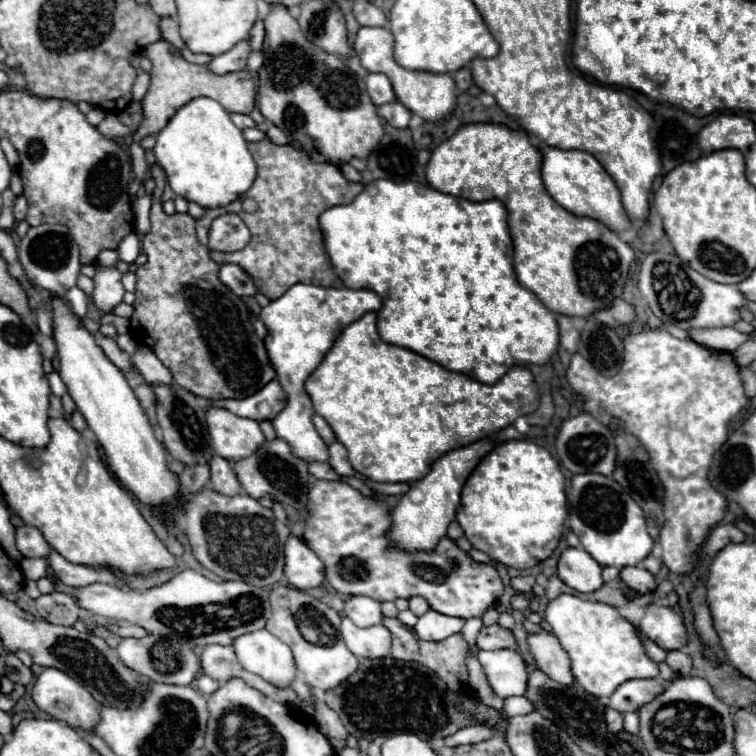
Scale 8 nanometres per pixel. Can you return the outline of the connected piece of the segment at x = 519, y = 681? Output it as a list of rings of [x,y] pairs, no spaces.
[[[479,650],[477,654],[485,678],[499,698],[523,696],[527,686],[525,660],[519,650]]]

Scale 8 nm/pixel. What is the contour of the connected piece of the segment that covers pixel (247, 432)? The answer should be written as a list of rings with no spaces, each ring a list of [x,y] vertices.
[[[209,406],[205,414],[207,428],[211,428],[211,446],[215,454],[225,460],[245,458],[245,454],[253,454],[253,450],[257,450],[257,442],[265,440],[255,420],[235,416],[229,410],[217,406]]]

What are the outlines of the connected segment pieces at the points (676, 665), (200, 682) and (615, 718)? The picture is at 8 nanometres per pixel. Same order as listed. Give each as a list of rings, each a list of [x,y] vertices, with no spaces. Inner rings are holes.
[[[669,650],[665,662],[679,676],[689,676],[689,672],[691,672],[691,658],[683,650]]]
[[[199,676],[195,684],[197,684],[197,690],[199,690],[201,694],[205,694],[205,696],[213,694],[213,690],[217,690],[217,686],[219,686],[217,680],[211,680],[211,678],[205,678],[205,676]]]
[[[613,708],[605,710],[605,720],[607,720],[609,730],[613,730],[613,734],[623,728],[623,714],[617,712],[617,710],[613,710]]]

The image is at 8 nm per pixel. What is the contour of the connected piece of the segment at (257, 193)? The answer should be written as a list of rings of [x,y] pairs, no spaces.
[[[267,136],[259,142],[249,142],[249,152],[253,154],[253,160],[257,164],[257,178],[253,182],[253,186],[245,192],[243,198],[253,198],[257,202],[257,210],[255,212],[245,212],[241,202],[243,198],[237,198],[233,200],[231,204],[227,206],[219,206],[219,208],[205,208],[205,214],[203,218],[197,220],[195,224],[195,232],[197,232],[197,238],[201,244],[207,244],[207,236],[209,236],[209,226],[211,222],[221,216],[221,214],[227,214],[227,212],[235,212],[243,218],[243,222],[247,224],[247,228],[251,230],[251,242],[239,250],[239,252],[211,252],[211,258],[217,262],[217,264],[225,264],[225,262],[231,262],[231,264],[237,264],[241,266],[249,278],[253,280],[255,288],[259,294],[265,294],[269,300],[275,300],[279,298],[289,286],[297,284],[297,282],[303,282],[303,284],[317,284],[317,286],[333,286],[333,288],[341,288],[341,280],[333,274],[331,270],[331,264],[329,264],[329,258],[323,250],[323,236],[317,226],[317,220],[319,220],[319,214],[323,210],[327,210],[329,206],[337,206],[337,204],[349,204],[361,190],[363,190],[363,184],[361,182],[349,182],[345,180],[345,176],[341,174],[339,166],[335,164],[317,164],[309,158],[309,154],[305,150],[299,150],[299,148],[293,148],[291,144],[273,144]]]

